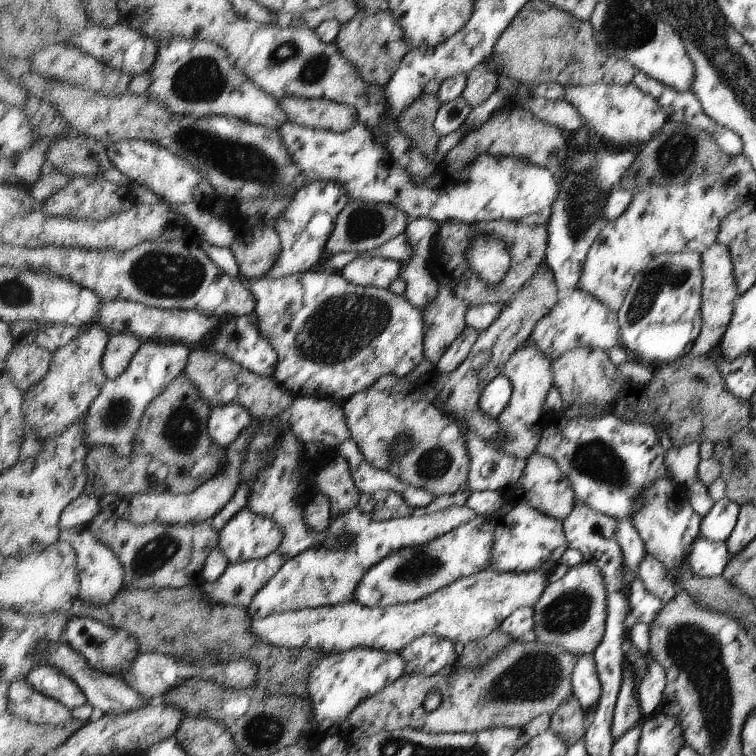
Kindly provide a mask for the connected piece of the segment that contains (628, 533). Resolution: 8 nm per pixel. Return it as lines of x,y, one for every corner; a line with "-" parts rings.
630,517
619,520
616,536
623,552
623,563
630,571
637,572
648,552

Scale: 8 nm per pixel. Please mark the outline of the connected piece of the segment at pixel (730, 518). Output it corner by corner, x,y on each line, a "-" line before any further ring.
724,497
716,501
712,508
701,518
699,518
699,536
709,541
728,540
736,526
741,506

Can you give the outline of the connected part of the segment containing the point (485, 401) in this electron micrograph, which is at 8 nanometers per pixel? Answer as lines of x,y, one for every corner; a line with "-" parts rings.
500,374
482,392
481,411
494,419
509,406
513,396
513,383
504,374

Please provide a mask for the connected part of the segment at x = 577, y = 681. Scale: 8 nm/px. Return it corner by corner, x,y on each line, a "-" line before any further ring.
576,655
577,663
573,668
573,696
579,700
585,713
593,716
596,712
598,701
601,697
601,682
597,675
597,668
593,655

